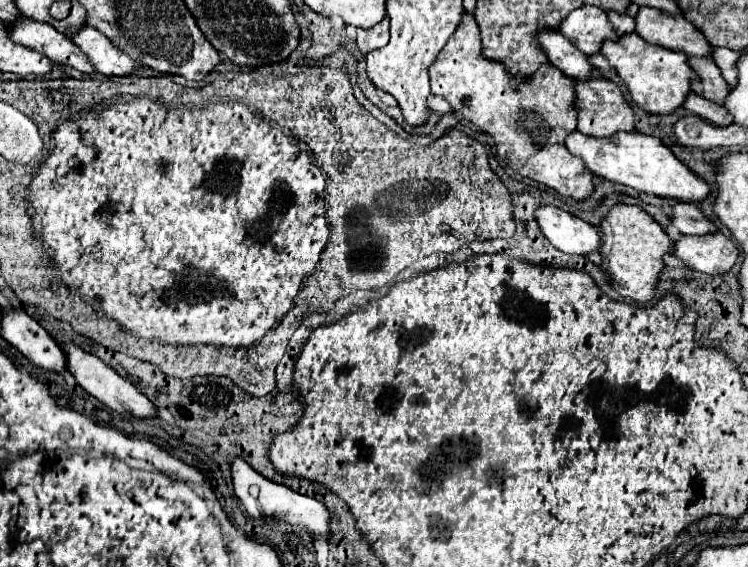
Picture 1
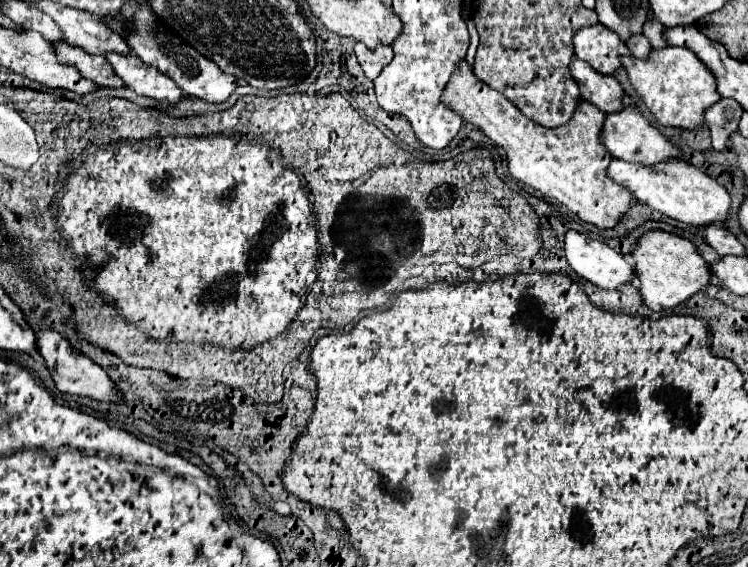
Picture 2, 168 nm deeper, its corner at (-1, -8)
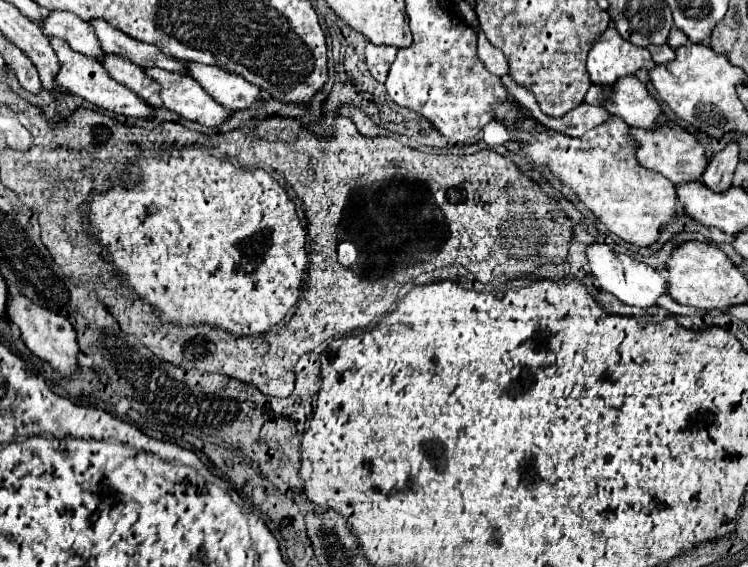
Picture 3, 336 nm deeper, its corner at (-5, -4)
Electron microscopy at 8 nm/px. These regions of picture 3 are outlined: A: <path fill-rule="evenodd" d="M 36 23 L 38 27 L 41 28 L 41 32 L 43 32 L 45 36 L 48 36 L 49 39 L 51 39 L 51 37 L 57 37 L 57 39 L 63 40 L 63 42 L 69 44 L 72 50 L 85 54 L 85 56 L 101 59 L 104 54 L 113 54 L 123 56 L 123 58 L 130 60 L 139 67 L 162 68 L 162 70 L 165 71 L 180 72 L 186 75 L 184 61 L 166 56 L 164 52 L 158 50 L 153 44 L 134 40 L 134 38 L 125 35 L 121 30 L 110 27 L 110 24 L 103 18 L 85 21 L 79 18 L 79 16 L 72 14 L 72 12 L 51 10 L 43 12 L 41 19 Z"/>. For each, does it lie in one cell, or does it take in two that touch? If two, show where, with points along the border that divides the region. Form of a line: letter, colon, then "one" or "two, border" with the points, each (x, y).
A: two, border (88, 21), (87, 23), (93, 30), (93, 35), (104, 53)

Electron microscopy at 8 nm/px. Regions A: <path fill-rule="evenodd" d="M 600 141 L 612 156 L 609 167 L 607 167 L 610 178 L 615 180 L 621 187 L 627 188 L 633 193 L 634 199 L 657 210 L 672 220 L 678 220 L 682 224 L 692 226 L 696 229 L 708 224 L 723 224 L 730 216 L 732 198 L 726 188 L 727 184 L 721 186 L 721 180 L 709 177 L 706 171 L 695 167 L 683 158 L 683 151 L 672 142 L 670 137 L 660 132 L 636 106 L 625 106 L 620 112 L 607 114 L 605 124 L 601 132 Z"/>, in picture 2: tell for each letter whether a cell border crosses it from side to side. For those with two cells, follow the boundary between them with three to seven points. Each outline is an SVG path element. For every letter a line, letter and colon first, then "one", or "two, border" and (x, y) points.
A: two, border (612, 158), (617, 157), (645, 165), (682, 158)

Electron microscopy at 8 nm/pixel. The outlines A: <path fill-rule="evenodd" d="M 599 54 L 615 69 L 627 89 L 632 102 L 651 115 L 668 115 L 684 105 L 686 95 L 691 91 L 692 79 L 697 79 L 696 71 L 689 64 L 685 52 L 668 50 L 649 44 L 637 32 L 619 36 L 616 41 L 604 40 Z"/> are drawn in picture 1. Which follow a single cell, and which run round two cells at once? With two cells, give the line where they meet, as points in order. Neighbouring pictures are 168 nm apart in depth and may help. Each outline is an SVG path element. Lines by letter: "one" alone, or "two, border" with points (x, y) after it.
A: one

